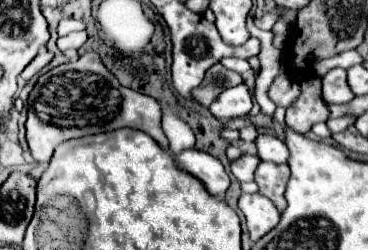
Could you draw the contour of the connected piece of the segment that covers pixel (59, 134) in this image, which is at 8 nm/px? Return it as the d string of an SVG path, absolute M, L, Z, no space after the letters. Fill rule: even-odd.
M85 53L77 61L59 65L39 77L29 95L29 117L27 117L27 143L35 161L49 163L55 147L63 141L133 127L153 137L165 151L169 141L161 129L161 107L159 103L143 93L123 87L105 69L97 53Z

